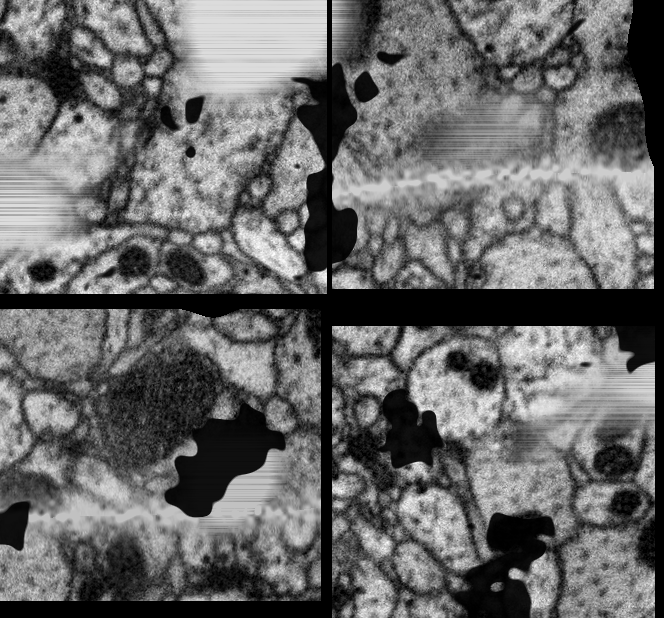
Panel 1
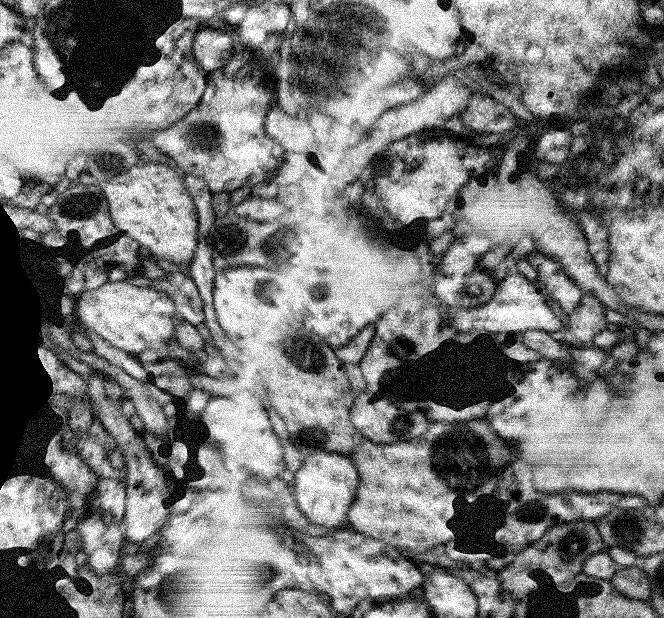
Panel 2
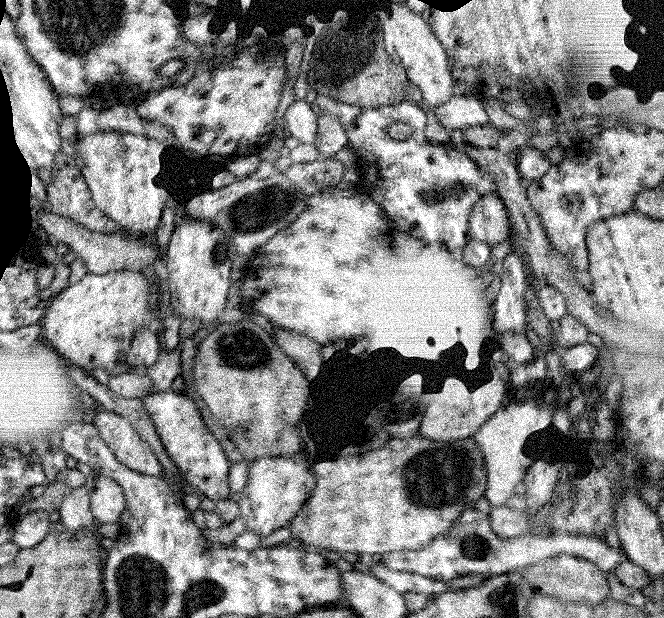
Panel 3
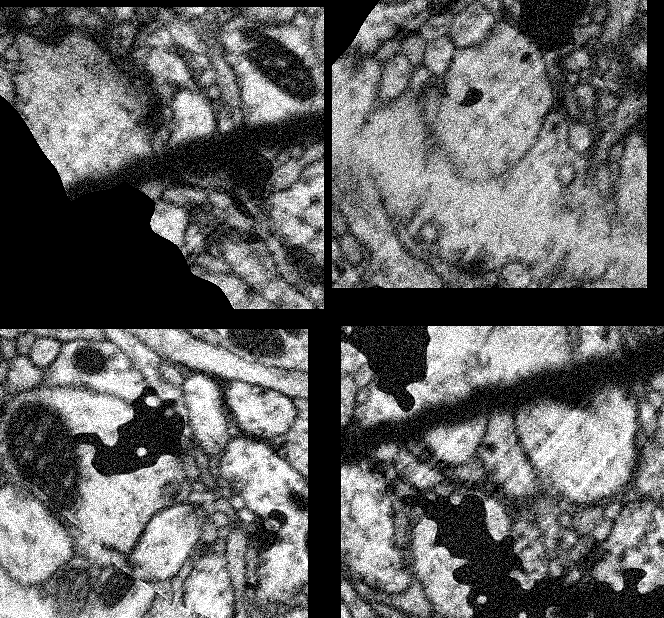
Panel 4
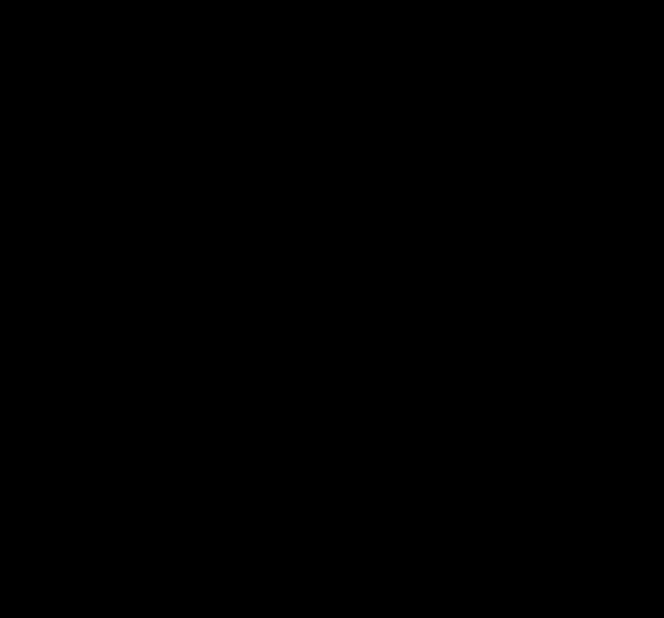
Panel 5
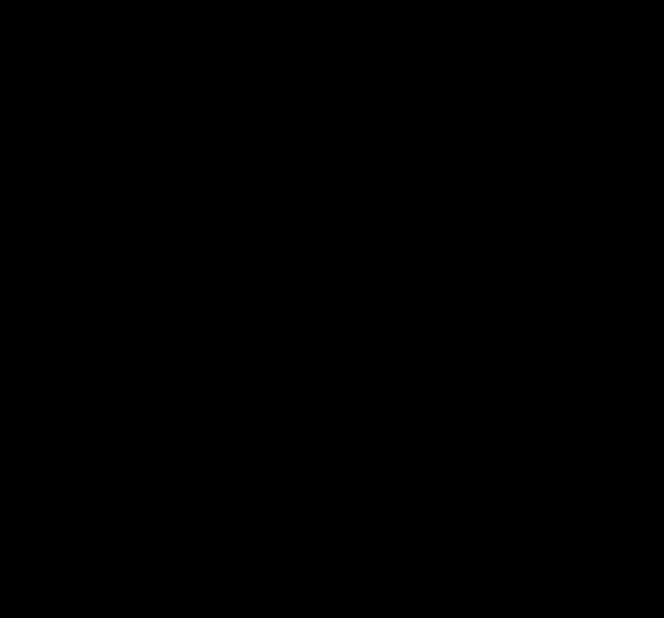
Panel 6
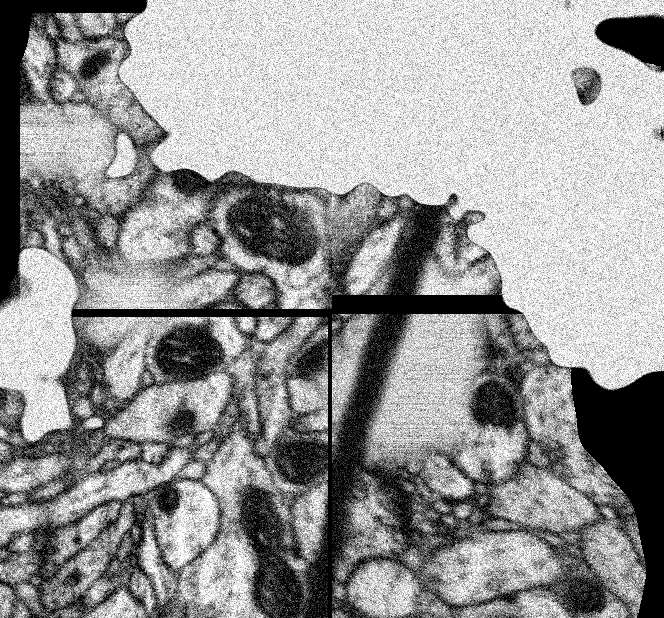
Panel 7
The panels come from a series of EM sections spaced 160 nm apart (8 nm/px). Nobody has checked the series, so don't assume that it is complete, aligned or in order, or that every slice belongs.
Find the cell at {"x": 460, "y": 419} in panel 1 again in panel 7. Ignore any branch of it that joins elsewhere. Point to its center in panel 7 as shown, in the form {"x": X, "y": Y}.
{"x": 185, "y": 513}

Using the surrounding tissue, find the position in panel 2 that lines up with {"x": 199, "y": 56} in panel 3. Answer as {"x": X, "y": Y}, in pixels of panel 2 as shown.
{"x": 197, "y": 72}

